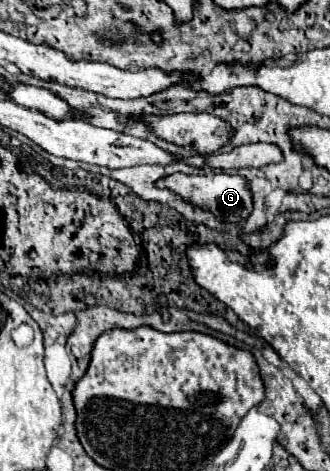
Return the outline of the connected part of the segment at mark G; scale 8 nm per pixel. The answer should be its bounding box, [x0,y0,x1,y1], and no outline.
[155,172,253,224]

